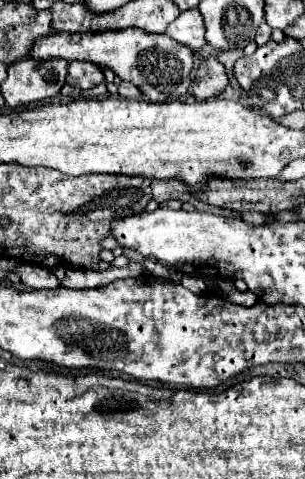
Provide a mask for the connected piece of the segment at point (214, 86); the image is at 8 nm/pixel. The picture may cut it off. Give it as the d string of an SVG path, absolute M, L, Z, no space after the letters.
M208 57L206 61L200 63L196 71L196 79L192 83L192 95L196 97L196 101L206 101L222 93L226 85L228 77L224 65L216 57Z

